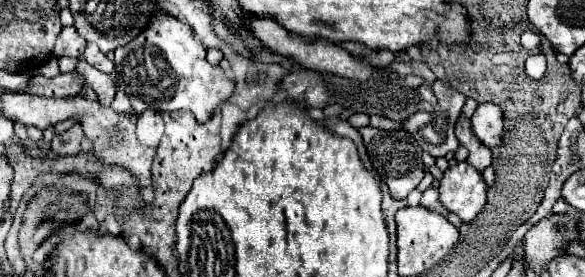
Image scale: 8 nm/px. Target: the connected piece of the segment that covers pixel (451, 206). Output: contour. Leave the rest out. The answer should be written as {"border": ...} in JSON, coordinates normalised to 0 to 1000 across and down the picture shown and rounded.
{"border":[[[798,581],[781,588],[757,625],[750,726],[791,805],[802,805],[815,783],[815,769],[829,740],[829,711],[832,711],[829,646]]]}

